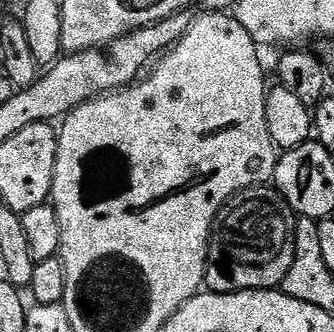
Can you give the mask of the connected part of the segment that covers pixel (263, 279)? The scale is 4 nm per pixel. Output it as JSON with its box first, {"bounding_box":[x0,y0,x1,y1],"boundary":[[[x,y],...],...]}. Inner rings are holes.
{"bounding_box":[205,185,299,295],"boundary":[[[263,185],[241,192],[222,208],[215,222],[210,252],[206,254],[205,286],[216,295],[281,288],[296,257],[298,220],[299,216],[277,189]]]}

